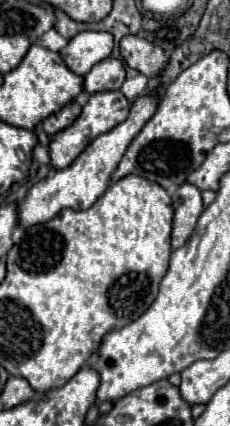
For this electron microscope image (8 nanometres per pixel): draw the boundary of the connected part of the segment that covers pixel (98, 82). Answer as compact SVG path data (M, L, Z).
M105 59L97 63L85 77L83 77L83 89L91 93L99 91L115 91L125 81L125 67L119 59Z

